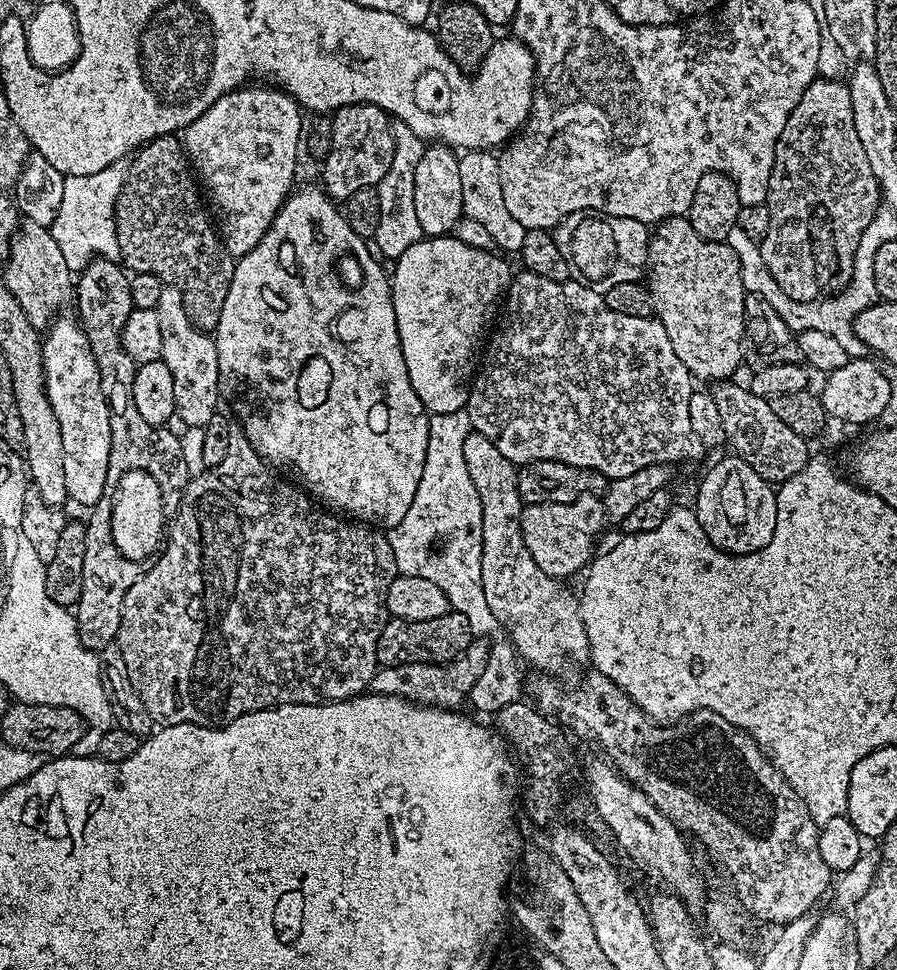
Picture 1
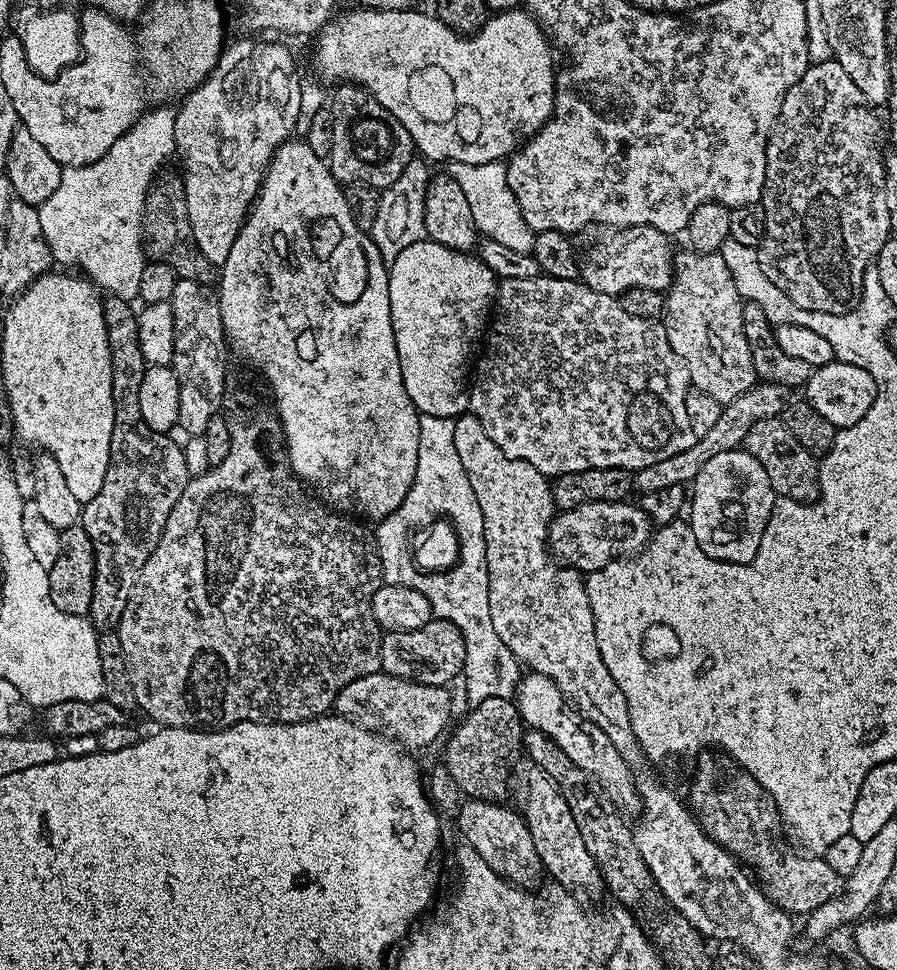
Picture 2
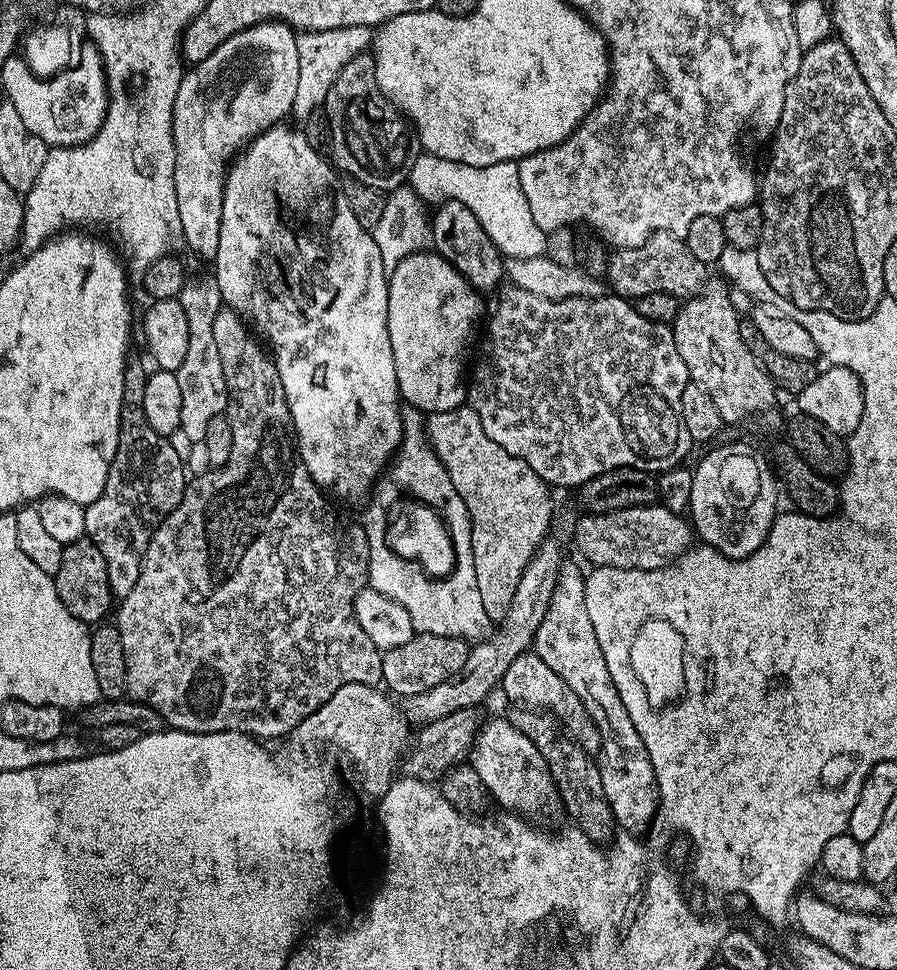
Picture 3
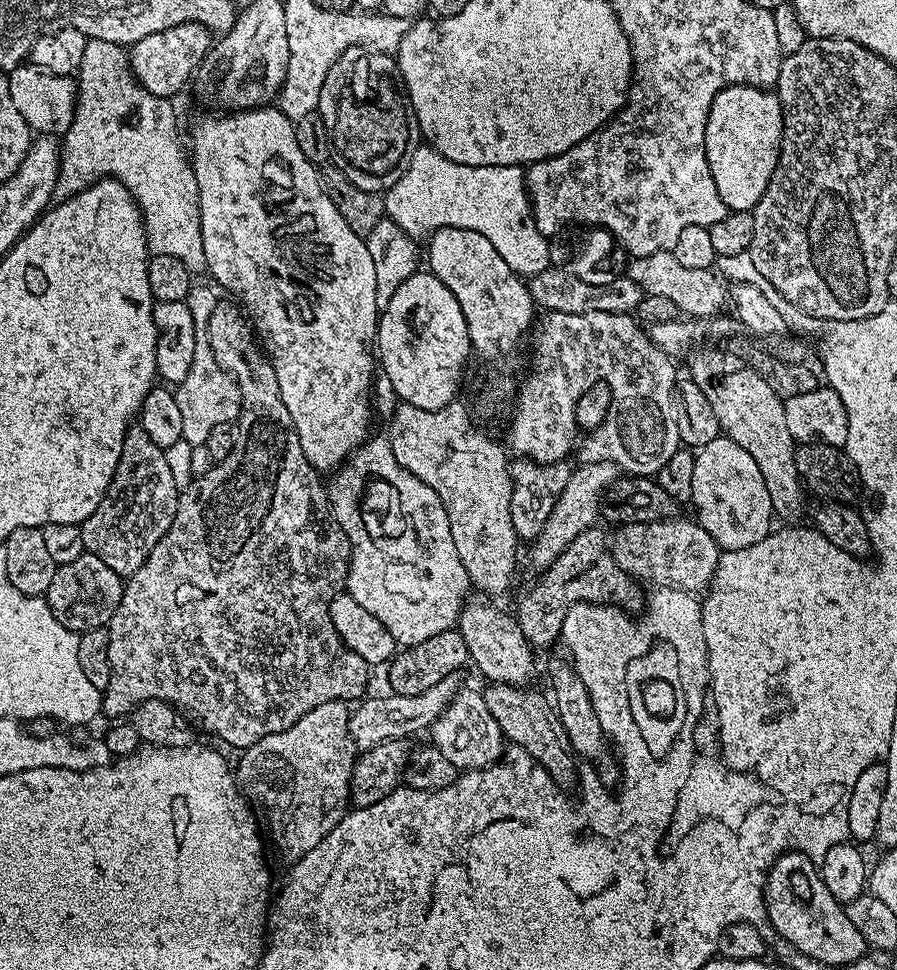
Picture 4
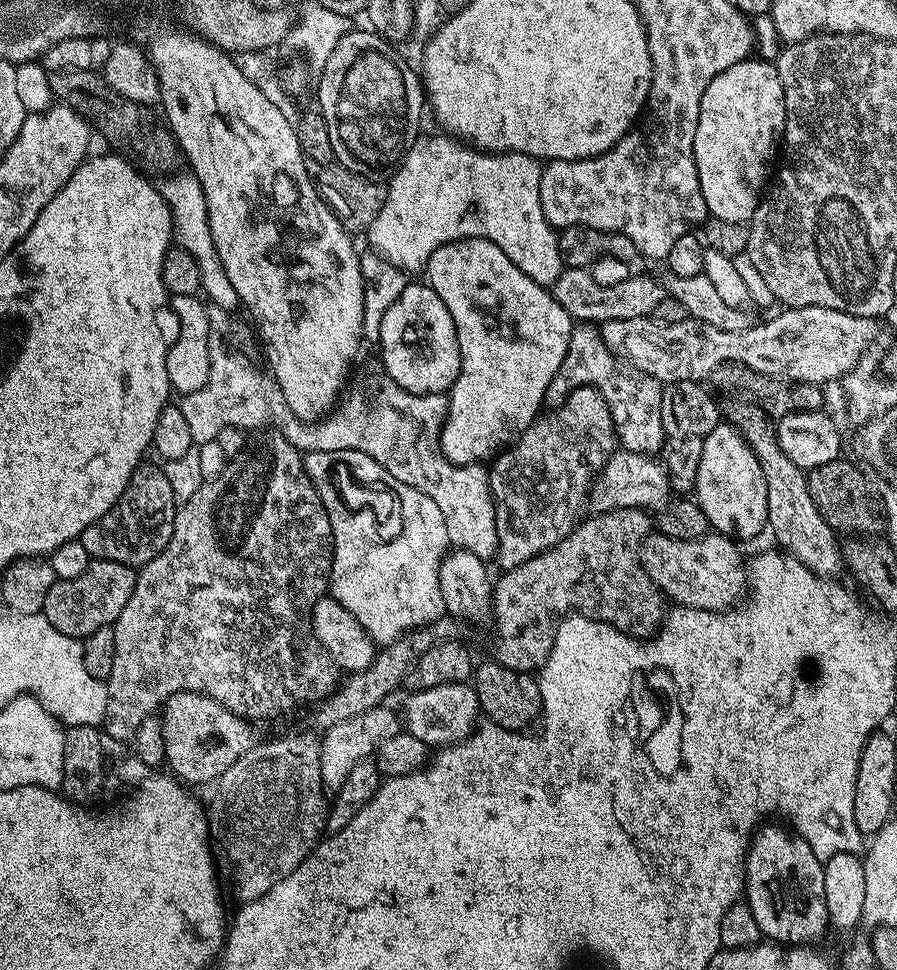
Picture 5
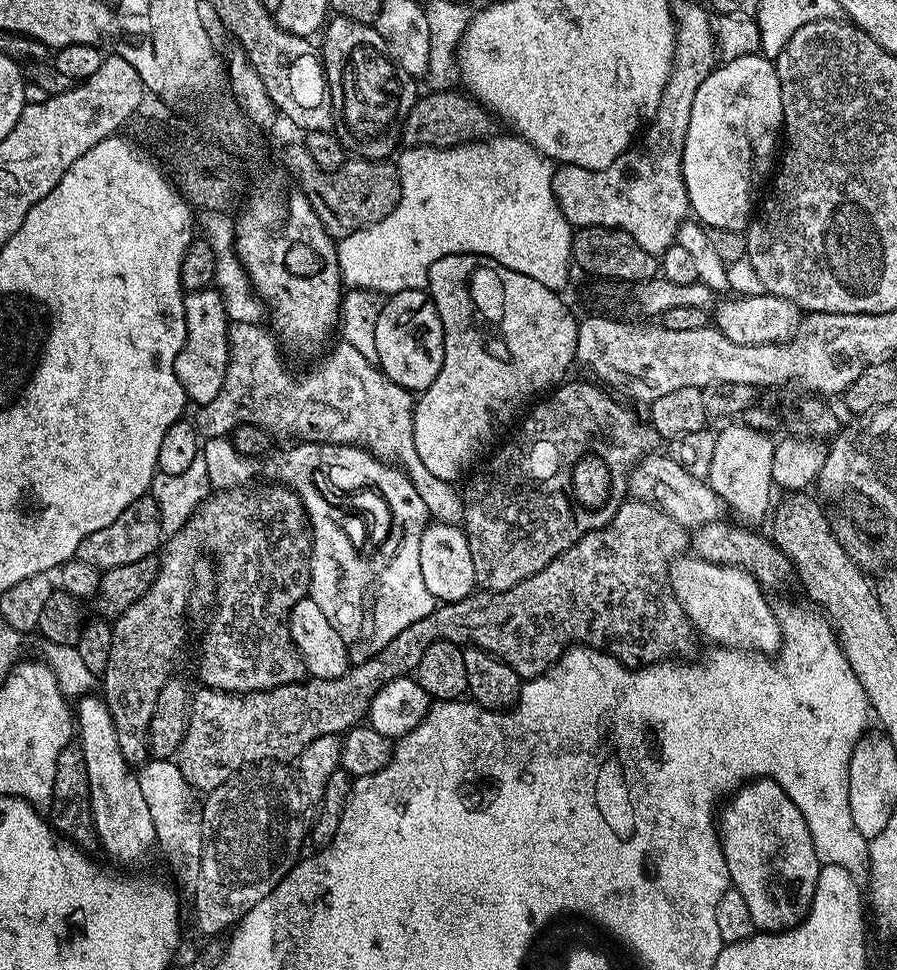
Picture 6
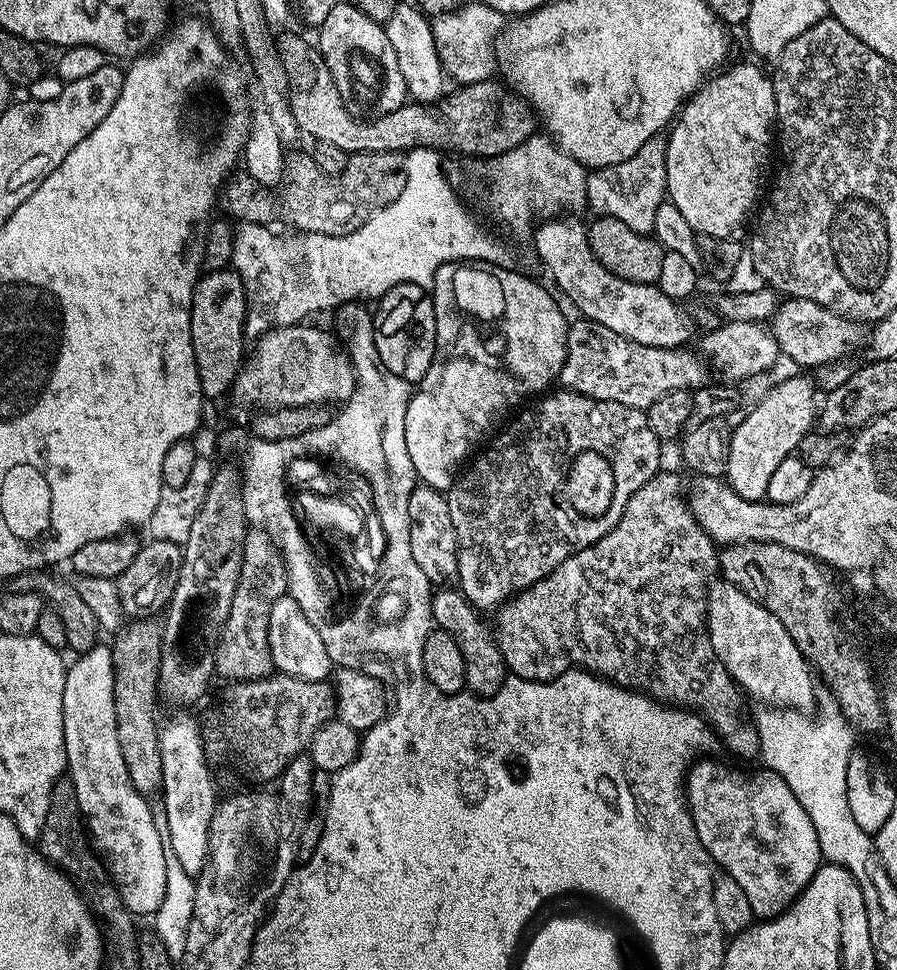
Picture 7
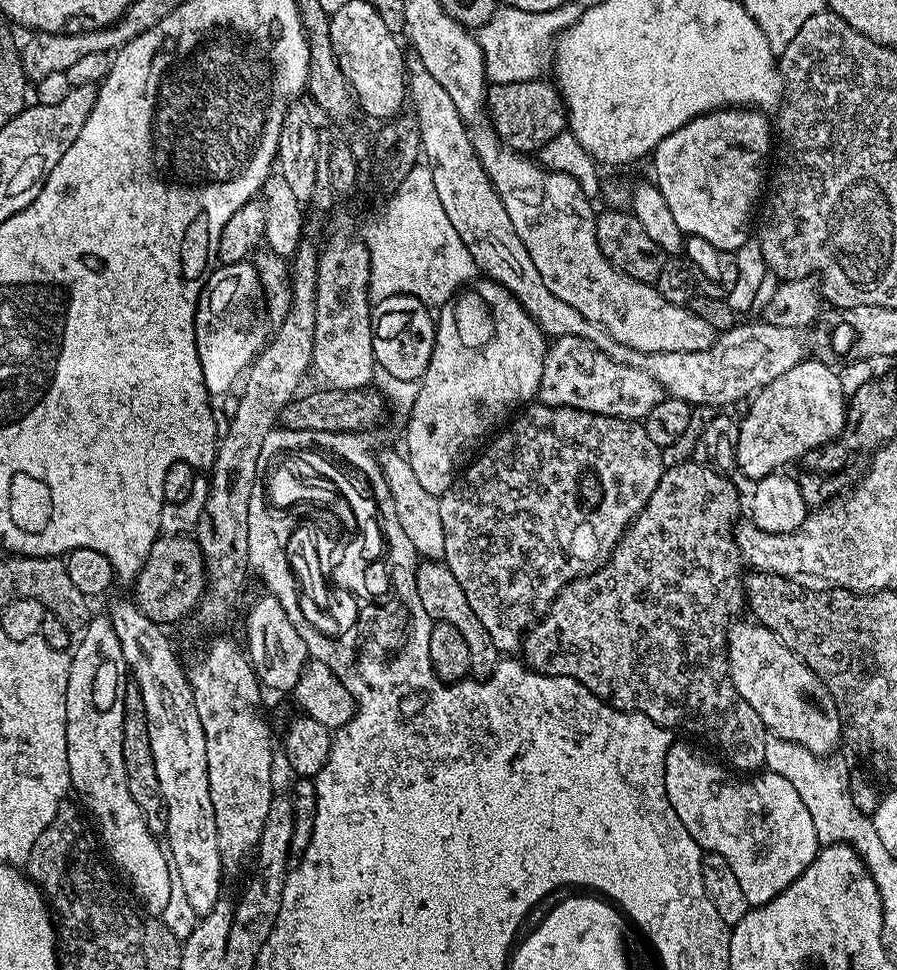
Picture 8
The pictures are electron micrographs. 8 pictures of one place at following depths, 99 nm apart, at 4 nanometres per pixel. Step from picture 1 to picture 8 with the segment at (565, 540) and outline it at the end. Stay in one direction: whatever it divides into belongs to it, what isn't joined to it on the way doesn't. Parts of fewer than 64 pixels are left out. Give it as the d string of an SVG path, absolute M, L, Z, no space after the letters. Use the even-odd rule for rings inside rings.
M737 619L728 630L728 669L738 694L742 694L742 698L746 698L750 706L754 706L758 718L762 718L765 728L773 737L800 744L815 756L827 757L827 752L834 751L842 744L842 725L838 706L834 706L834 698L814 674L814 670L810 670L810 666L806 666L806 662L802 662L802 658L798 658L794 650L783 644L778 634L774 634L766 626L757 624L755 619L744 619Z

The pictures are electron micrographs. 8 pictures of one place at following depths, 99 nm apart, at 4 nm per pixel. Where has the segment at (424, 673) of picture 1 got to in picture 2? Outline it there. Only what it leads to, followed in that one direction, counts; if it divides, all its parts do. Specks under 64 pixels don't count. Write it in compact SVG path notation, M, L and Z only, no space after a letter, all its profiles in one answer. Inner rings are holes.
M381 670L366 674L366 678L354 678L354 682L350 682L350 686L346 686L338 694L334 708L339 715L361 724L364 728L383 730L405 749L424 748L427 744L434 743L440 735L443 737L449 727L452 700L448 697L448 691L447 687L438 684L420 684L417 680L391 676L389 672Z

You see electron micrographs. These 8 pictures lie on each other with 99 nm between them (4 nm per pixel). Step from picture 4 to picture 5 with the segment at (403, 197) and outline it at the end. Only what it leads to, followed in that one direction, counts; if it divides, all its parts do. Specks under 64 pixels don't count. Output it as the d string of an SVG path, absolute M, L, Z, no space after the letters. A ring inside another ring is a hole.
M447 134L440 136L417 136L400 167L391 173L387 181L385 204L366 231L372 248L381 256L381 261L400 269L405 274L413 274L427 269L428 259L438 246L466 238L486 238L494 242L534 282L551 286L556 283L565 264L558 250L558 232L542 214L542 164L533 156L521 152L489 152L474 149Z

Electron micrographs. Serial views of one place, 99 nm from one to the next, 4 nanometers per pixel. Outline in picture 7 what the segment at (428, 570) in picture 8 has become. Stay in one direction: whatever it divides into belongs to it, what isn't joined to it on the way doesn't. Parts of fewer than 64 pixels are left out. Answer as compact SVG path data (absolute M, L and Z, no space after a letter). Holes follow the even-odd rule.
M440 590L432 598L432 618L437 629L448 632L462 650L462 662L466 662L466 688L473 696L493 696L504 685L510 673L497 637L480 621L481 613L472 607L463 592Z

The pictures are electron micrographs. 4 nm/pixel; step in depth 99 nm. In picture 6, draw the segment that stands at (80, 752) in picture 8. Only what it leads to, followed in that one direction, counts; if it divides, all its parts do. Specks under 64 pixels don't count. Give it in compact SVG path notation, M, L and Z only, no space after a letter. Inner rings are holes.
M99 695L79 697L74 708L74 724L78 729L78 746L86 758L86 776L90 786L92 821L99 847L105 848L120 864L140 864L157 847L153 819L139 786L137 773L122 758L114 718L108 703Z

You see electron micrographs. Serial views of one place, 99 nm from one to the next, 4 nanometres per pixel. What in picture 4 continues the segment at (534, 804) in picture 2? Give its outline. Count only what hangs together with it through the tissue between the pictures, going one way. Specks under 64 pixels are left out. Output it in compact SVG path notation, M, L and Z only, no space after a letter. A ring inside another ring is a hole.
M461 687L457 691L451 702L444 707L444 713L433 722L430 735L434 747L446 754L446 758L450 758L457 770L487 768L505 755L504 732L498 726L498 722L494 722L494 714L490 714L483 695L472 688Z

